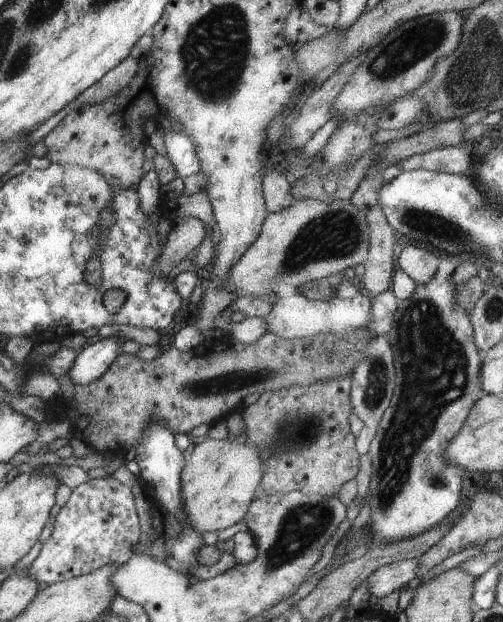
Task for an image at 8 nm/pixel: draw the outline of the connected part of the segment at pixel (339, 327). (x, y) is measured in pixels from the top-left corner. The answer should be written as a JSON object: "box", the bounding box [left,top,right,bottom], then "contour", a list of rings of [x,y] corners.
{"box":[264,293,371,341],"contour":[[[295,293],[287,298],[271,300],[271,309],[264,317],[265,331],[287,341],[303,337],[313,337],[319,333],[345,335],[355,329],[367,329],[371,319],[371,299],[365,294],[355,295],[351,299],[331,298],[325,301],[311,300]]]}

